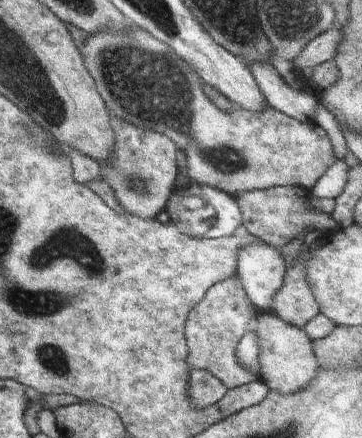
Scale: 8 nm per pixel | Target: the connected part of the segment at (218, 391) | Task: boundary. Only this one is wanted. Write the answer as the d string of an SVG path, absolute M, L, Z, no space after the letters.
M191 368L189 395L192 406L204 408L223 399L226 388L211 372L204 369Z

